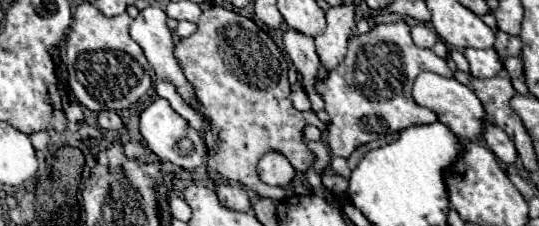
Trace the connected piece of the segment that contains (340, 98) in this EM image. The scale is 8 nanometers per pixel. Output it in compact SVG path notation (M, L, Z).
M399 20L393 24L377 24L371 28L371 32L351 38L349 50L347 50L343 62L335 70L327 72L327 76L323 80L315 82L315 90L321 94L321 98L325 102L325 110L331 116L329 148L331 148L333 156L349 158L355 148L359 148L371 140L377 140L383 134L401 132L415 124L433 124L437 120L437 114L425 106L419 106L411 96L411 88L413 88L415 76L419 76L419 72L435 72L445 78L453 76L447 62L441 60L433 50L415 46L415 42L411 40L411 26L405 20Z

